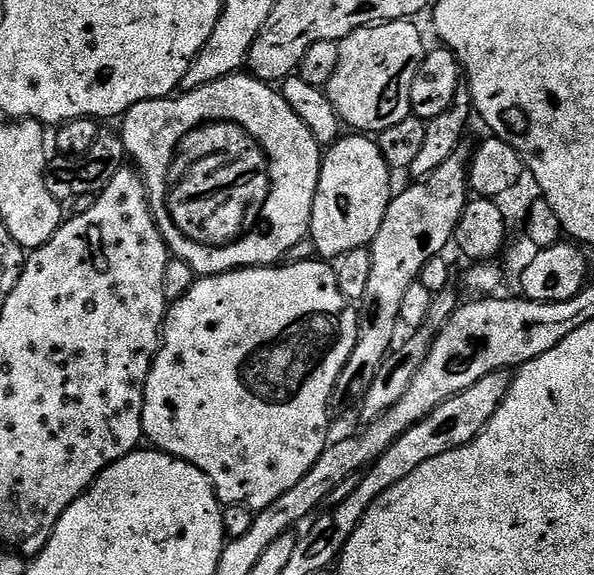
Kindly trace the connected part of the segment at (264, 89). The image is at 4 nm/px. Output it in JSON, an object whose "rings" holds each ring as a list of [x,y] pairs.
{"rings":[[[236,73],[204,87],[183,91],[174,97],[141,101],[128,109],[127,114],[122,116],[121,123],[123,150],[132,164],[139,163],[135,165],[147,184],[147,198],[151,201],[151,211],[155,214],[155,223],[167,243],[168,252],[174,258],[188,263],[196,276],[223,275],[226,271],[238,271],[244,267],[270,267],[278,264],[286,251],[293,249],[293,245],[308,238],[313,201],[319,191],[321,144],[313,137],[313,133],[309,133],[301,117],[297,117],[297,113],[289,109],[282,94],[272,84],[264,83],[250,73]]]}

